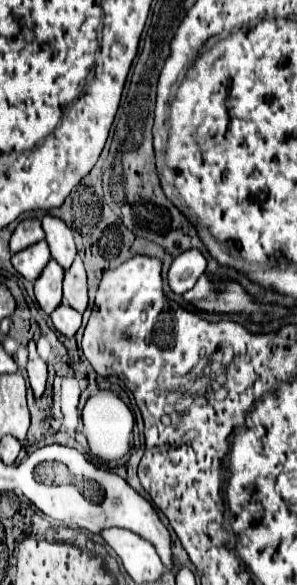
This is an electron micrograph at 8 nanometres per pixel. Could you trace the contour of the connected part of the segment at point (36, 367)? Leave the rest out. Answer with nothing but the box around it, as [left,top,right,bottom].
[28,341,46,399]

